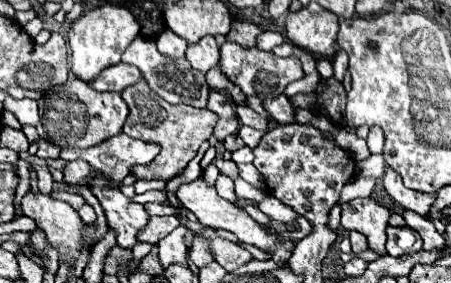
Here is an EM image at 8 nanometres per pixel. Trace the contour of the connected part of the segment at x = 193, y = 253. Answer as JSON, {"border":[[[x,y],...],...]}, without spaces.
{"border":[[[195,237],[195,241],[193,241],[193,247],[189,249],[189,257],[191,257],[191,261],[197,267],[203,267],[203,265],[207,265],[207,263],[213,261],[213,255],[209,251],[207,241],[205,239],[199,239],[199,237]]]}

